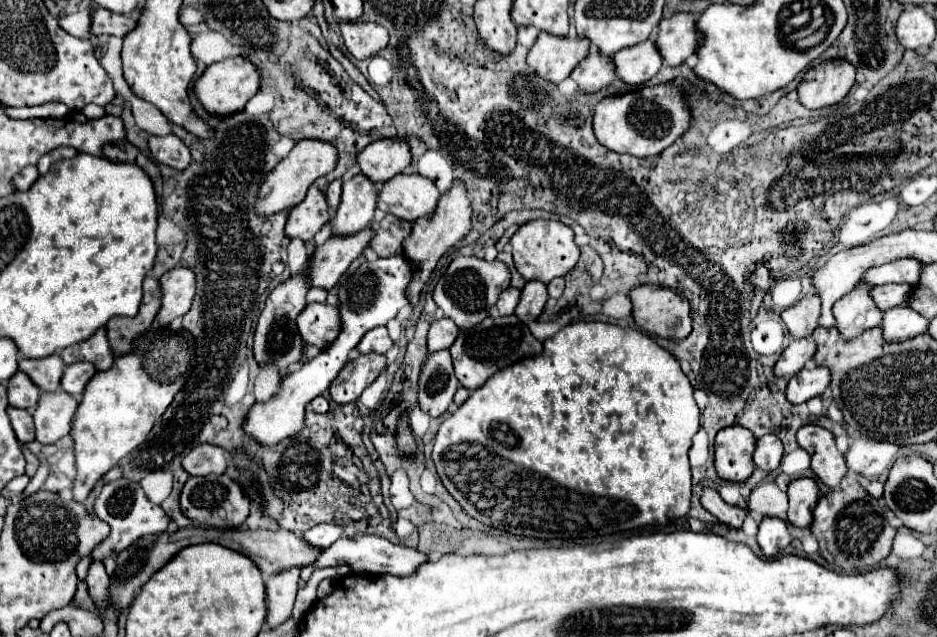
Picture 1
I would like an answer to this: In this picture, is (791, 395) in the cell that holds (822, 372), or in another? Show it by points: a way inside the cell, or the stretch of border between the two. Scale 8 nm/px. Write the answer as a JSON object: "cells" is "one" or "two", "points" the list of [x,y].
{"cells":"one","points":[[822,381]]}

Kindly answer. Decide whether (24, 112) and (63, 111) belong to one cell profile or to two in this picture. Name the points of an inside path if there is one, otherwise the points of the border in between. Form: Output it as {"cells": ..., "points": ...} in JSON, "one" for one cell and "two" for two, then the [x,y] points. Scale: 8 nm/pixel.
{"cells":"one","points":[[44,111]]}

